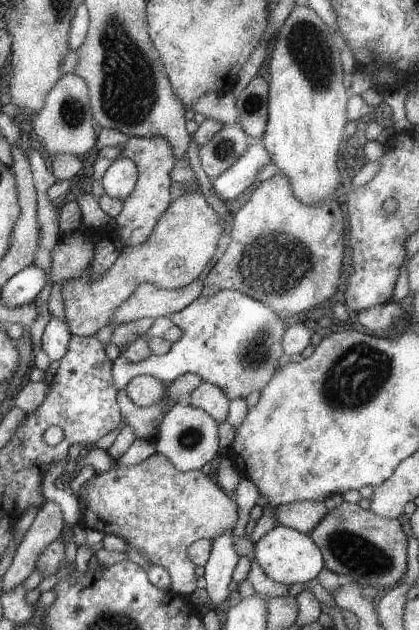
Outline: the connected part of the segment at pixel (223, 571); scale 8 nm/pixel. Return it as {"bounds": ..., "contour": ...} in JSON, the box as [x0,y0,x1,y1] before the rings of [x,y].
{"bounds":[202,529,239,608],"contour":[[[229,529],[216,534],[211,541],[210,553],[202,575],[206,582],[205,592],[208,604],[224,608],[225,598],[230,593],[228,587],[232,581],[231,575],[239,556],[233,549],[233,535]]]}

